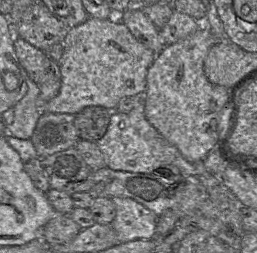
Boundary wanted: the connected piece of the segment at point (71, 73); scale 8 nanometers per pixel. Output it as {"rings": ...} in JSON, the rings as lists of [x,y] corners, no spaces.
{"rings":[[[119,16],[109,19],[88,17],[82,24],[67,29],[62,42],[64,52],[57,62],[61,74],[60,90],[53,99],[41,103],[41,111],[75,115],[90,106],[114,111],[122,98],[145,93],[147,72],[156,53],[139,42]]]}

